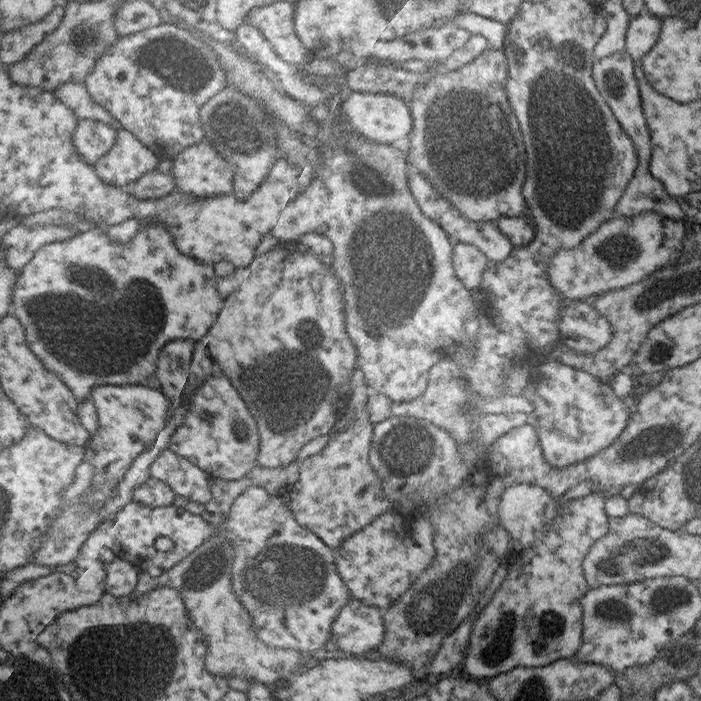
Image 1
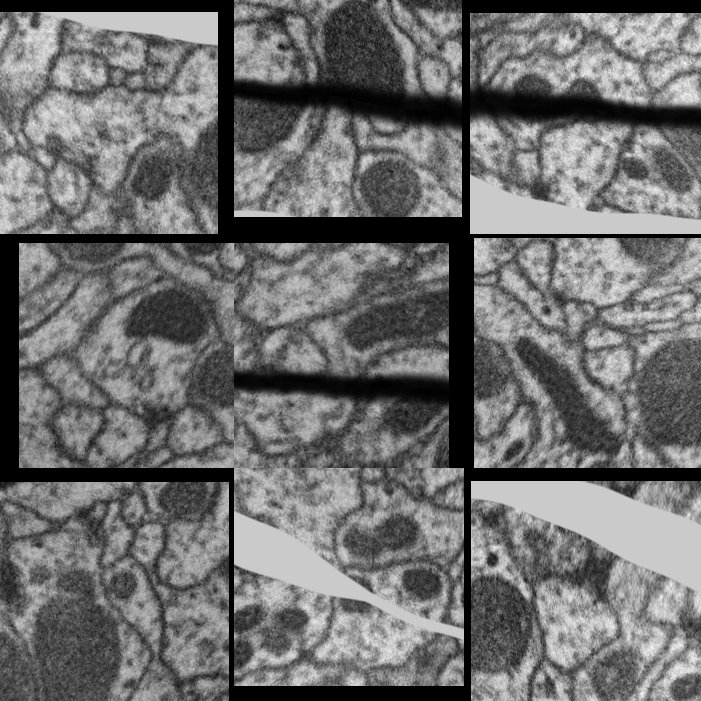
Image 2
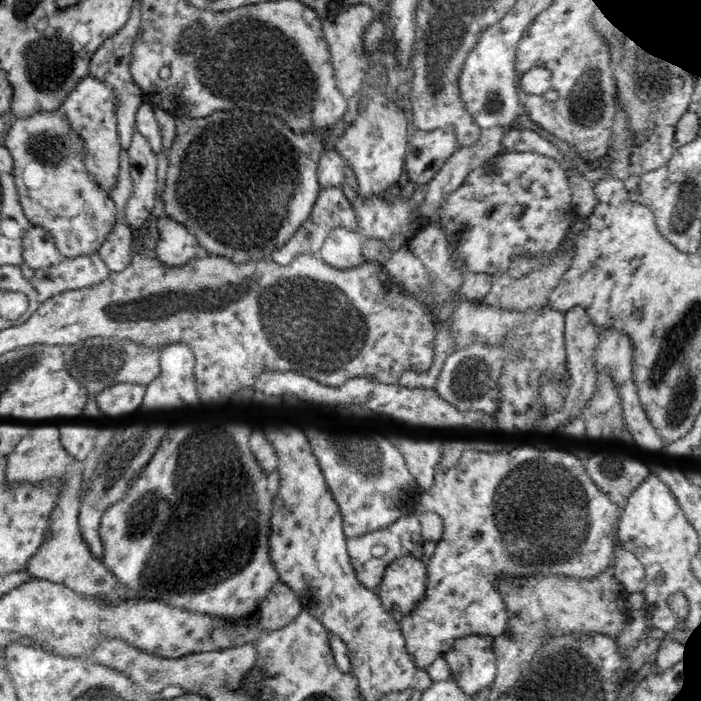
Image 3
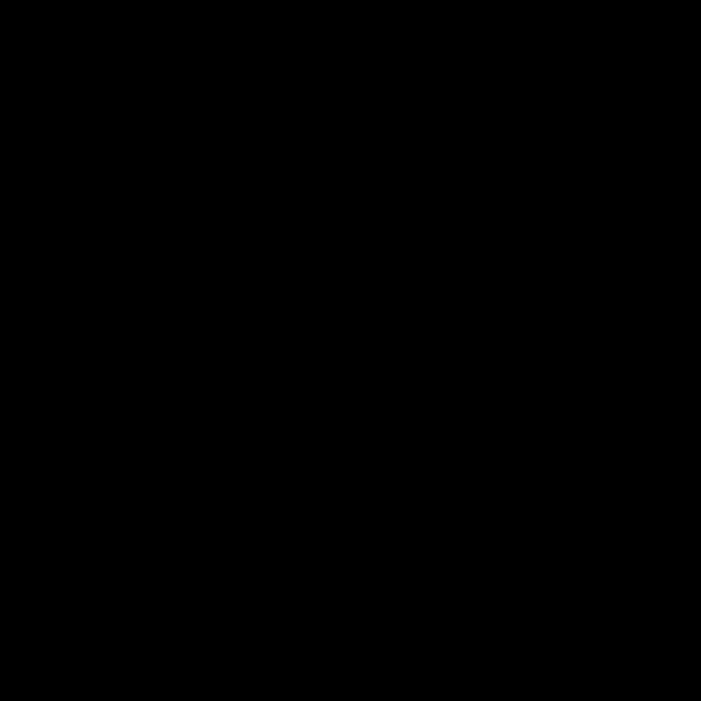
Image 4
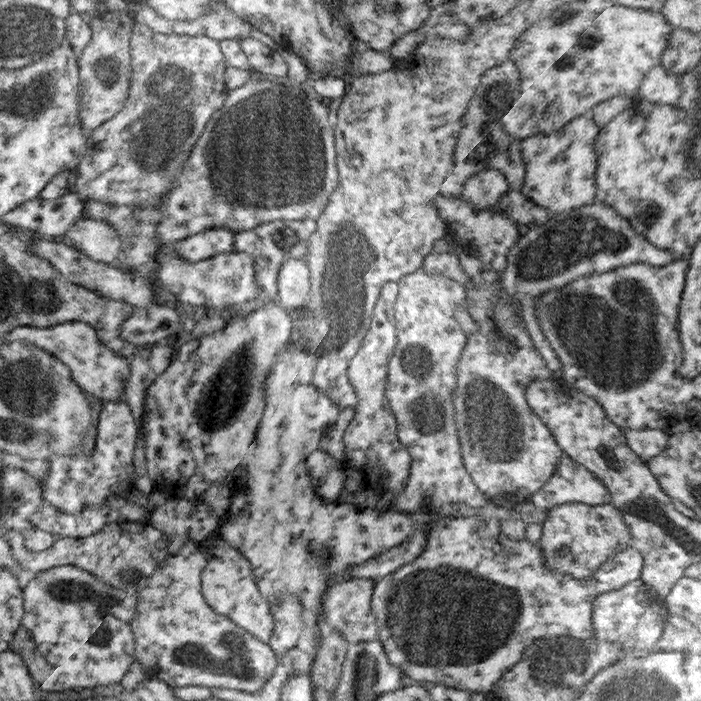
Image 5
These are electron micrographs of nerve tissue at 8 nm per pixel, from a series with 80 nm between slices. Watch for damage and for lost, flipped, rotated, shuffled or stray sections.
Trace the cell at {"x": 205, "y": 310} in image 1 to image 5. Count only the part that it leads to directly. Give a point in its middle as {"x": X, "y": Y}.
{"x": 615, "y": 341}

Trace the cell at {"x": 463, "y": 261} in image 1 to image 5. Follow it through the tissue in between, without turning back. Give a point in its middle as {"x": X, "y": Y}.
{"x": 294, "y": 282}

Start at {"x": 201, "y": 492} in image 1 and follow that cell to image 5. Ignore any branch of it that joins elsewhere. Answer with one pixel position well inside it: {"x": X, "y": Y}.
{"x": 575, "y": 483}

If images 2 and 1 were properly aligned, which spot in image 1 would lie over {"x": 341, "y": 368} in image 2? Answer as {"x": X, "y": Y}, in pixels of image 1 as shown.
{"x": 626, "y": 334}

